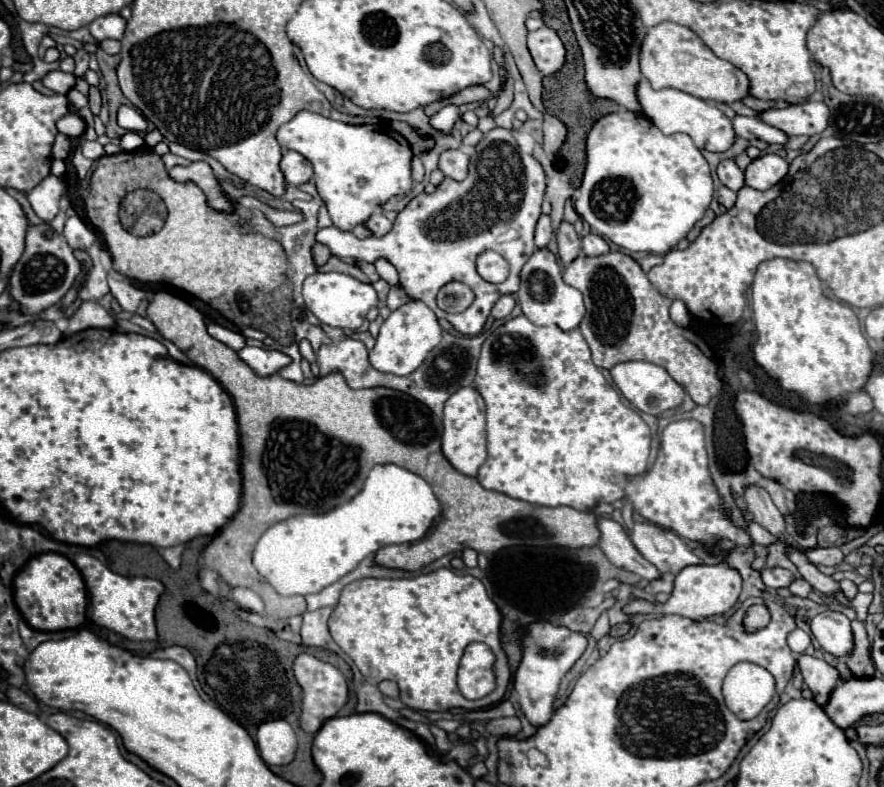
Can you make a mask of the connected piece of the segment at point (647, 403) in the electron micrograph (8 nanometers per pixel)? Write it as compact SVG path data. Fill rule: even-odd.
M625 361L625 363L619 363L615 365L611 371L611 377L613 377L613 383L619 387L619 391L623 393L623 397L633 405L637 407L639 411L643 413L649 413L649 415L661 415L663 411L667 409L675 409L683 403L685 399L685 391L683 387L671 379L671 375L655 365L655 363L649 363L649 361Z

